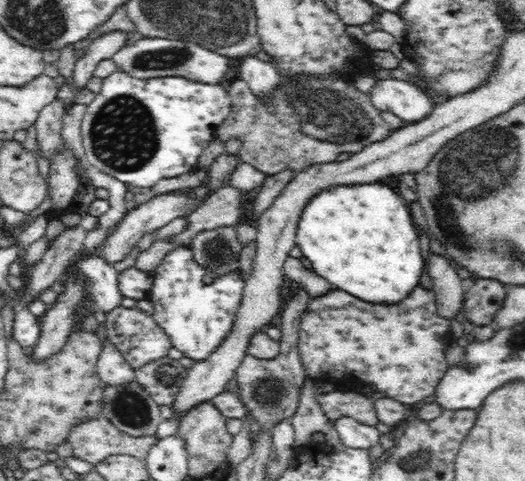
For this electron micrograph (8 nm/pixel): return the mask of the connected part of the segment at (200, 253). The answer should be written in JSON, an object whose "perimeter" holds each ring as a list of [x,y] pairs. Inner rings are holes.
{"perimeter":[[[225,226],[225,228],[215,228],[208,229],[205,232],[201,232],[191,240],[188,245],[191,249],[195,261],[201,264],[201,266],[209,269],[212,274],[207,274],[207,276],[213,276],[213,274],[222,275],[227,273],[237,273],[241,274],[239,269],[239,251],[243,246],[237,241],[235,232],[237,227]]]}

